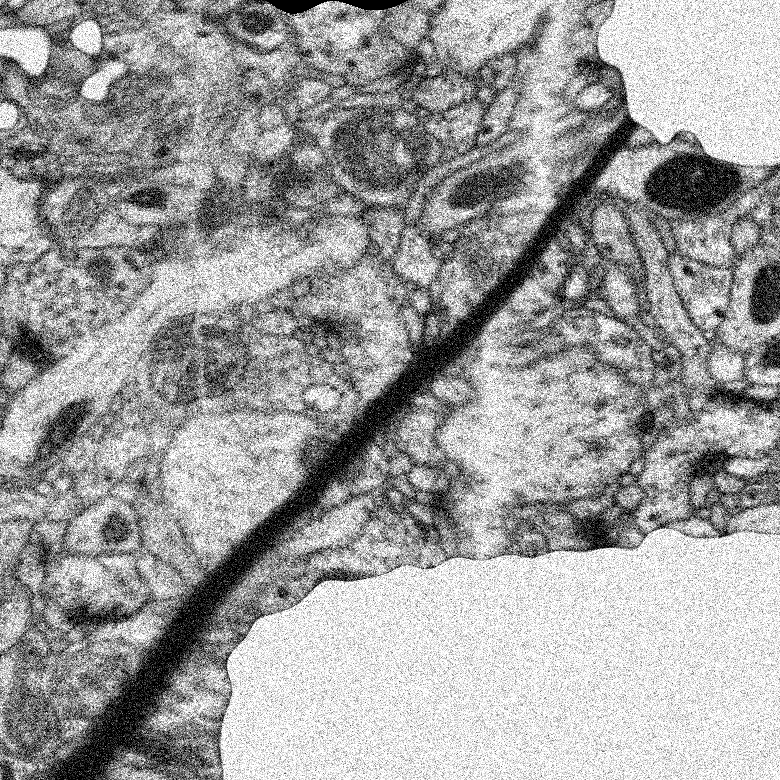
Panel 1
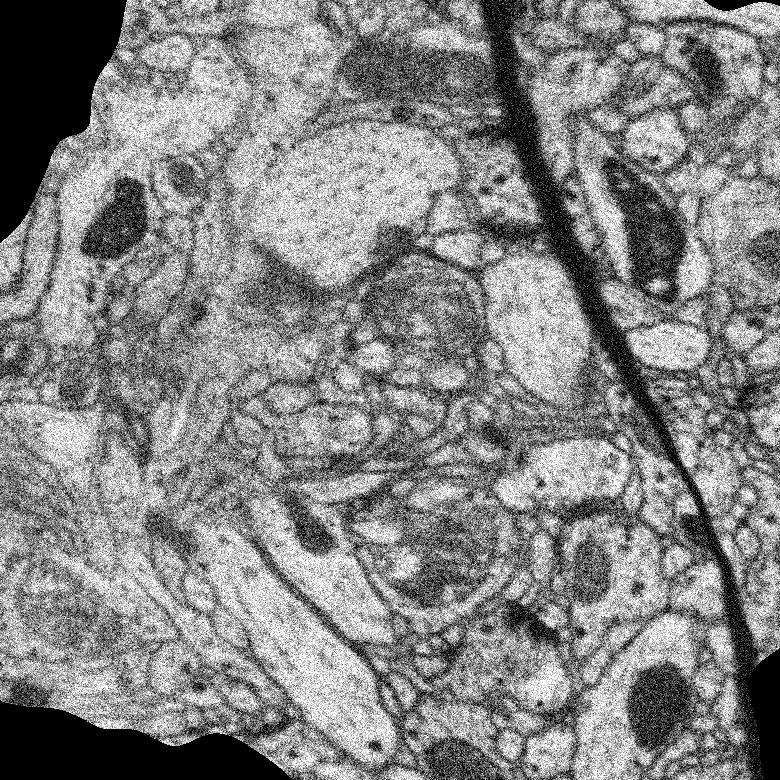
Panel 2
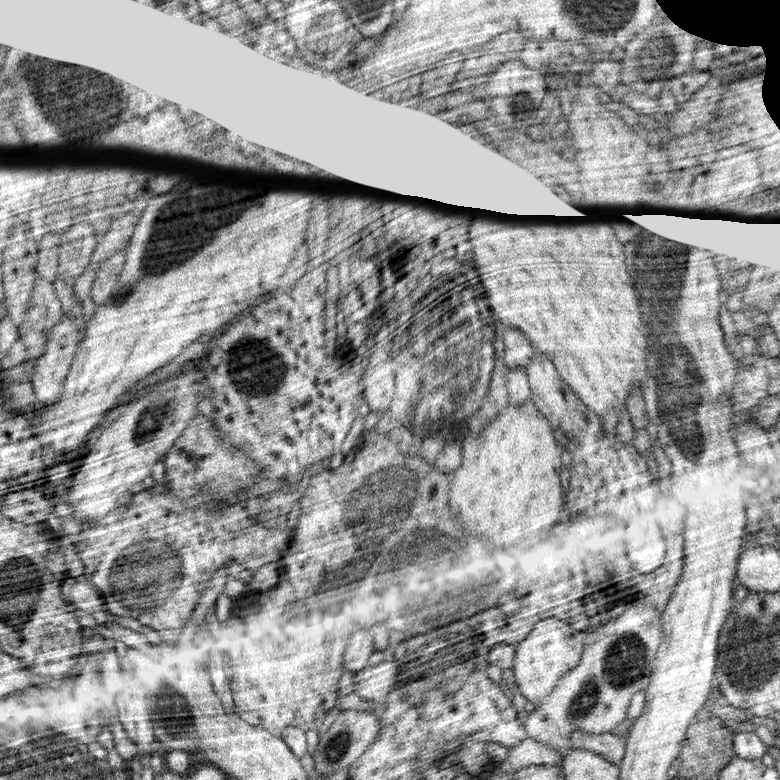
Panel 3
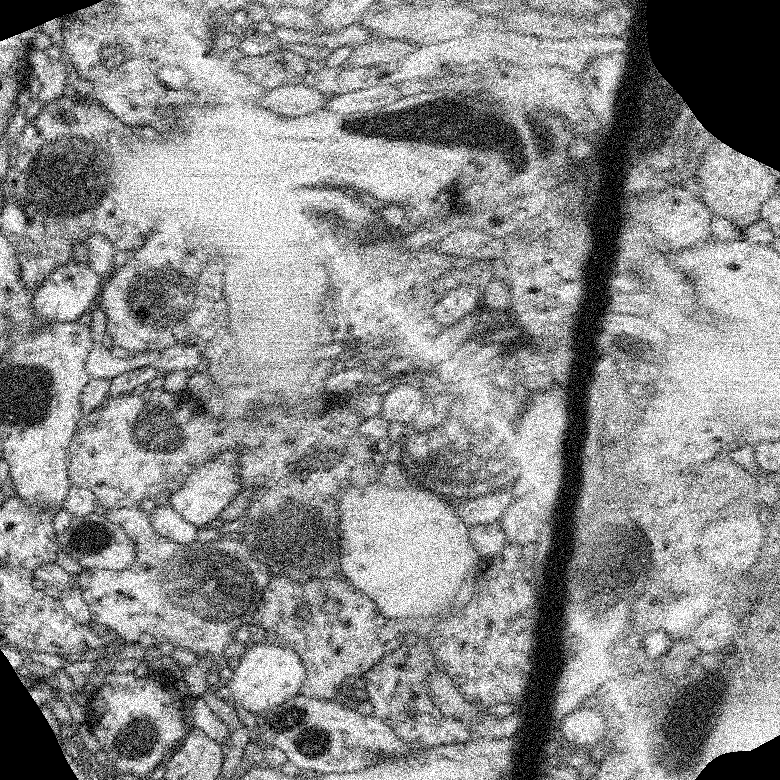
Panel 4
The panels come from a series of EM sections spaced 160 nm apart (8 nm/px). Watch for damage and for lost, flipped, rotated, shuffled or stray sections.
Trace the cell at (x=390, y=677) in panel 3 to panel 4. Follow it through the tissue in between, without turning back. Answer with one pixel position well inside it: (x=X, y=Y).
(x=170, y=525)

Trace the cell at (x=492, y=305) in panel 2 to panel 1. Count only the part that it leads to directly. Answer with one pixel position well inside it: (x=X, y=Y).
(x=557, y=431)

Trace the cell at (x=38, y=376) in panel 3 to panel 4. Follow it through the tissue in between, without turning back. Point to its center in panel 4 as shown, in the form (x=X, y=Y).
(x=299, y=101)

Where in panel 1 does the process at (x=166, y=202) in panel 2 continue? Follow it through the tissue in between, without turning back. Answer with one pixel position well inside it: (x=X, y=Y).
(x=103, y=528)

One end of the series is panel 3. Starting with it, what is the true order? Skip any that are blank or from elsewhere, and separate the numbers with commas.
3, 4, 2, 1

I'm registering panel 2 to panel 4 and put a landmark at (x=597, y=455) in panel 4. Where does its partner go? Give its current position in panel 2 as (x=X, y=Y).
(x=314, y=139)

